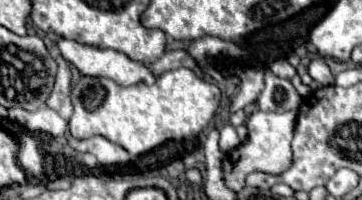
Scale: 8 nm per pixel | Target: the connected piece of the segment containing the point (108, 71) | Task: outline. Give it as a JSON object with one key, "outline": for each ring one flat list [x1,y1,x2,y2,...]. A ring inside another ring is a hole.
{"outline":[[61,38,57,46,61,50,61,56,69,60,73,66,77,66,81,74,111,78,113,82,123,86,131,86,141,80,147,84,153,84,157,80,147,66,143,66,141,62,133,62,131,58,115,50,91,48,65,38]]}

